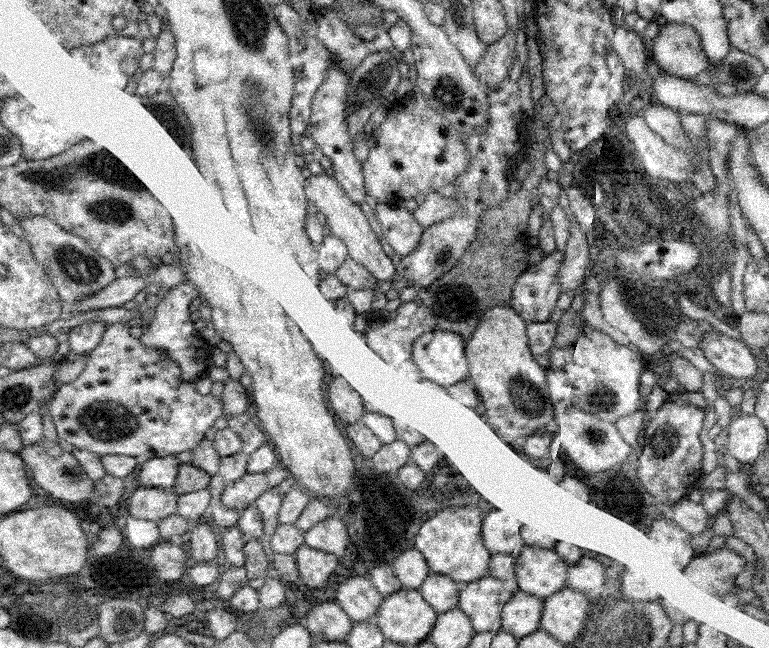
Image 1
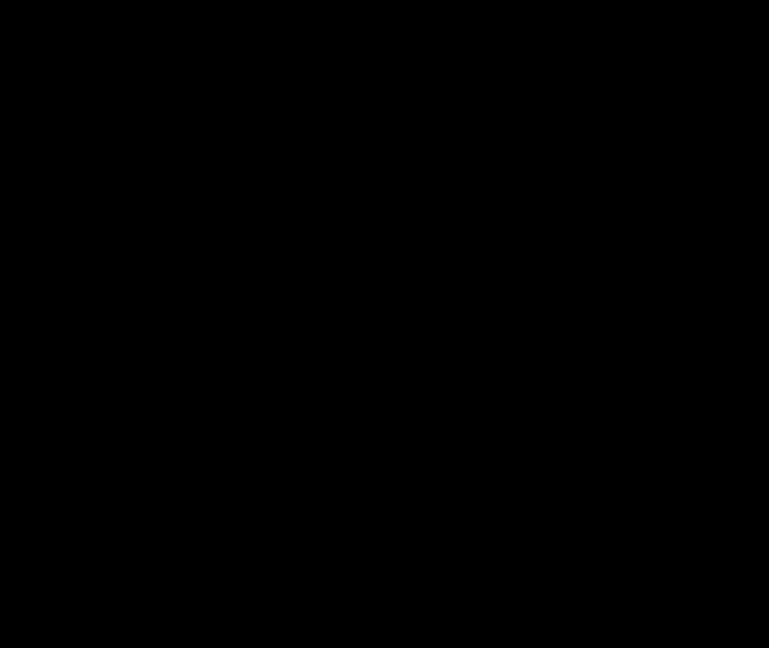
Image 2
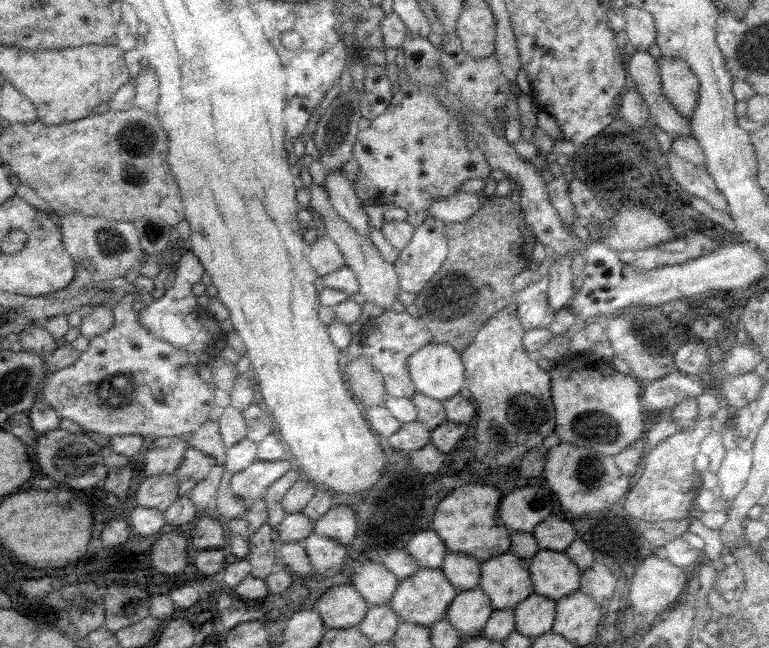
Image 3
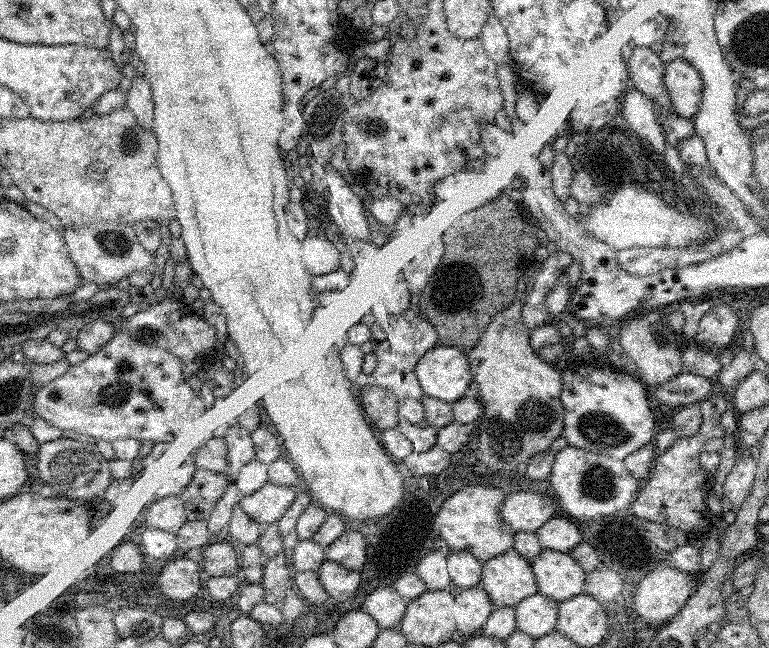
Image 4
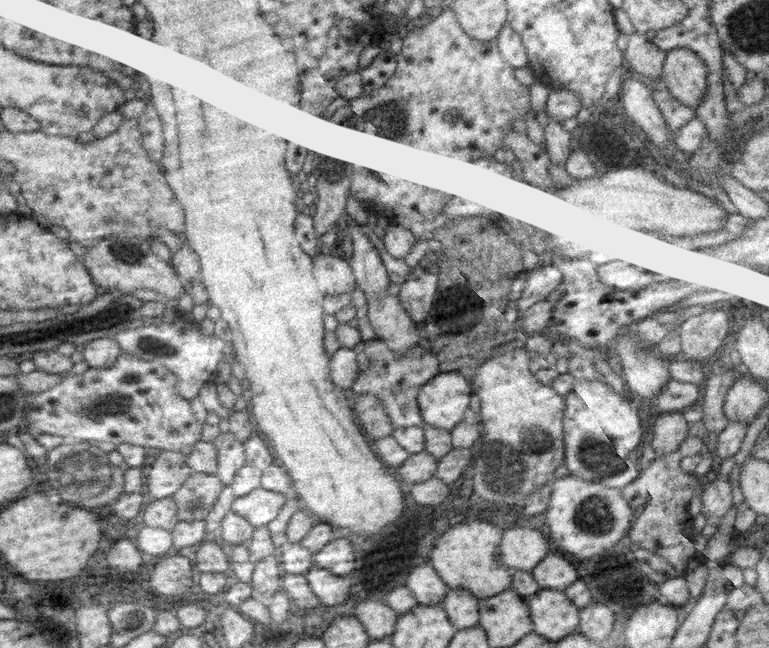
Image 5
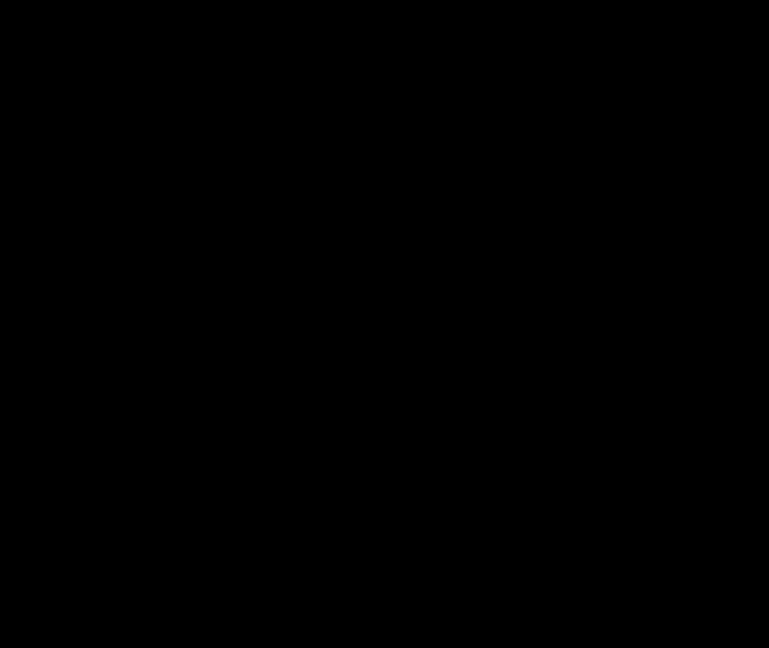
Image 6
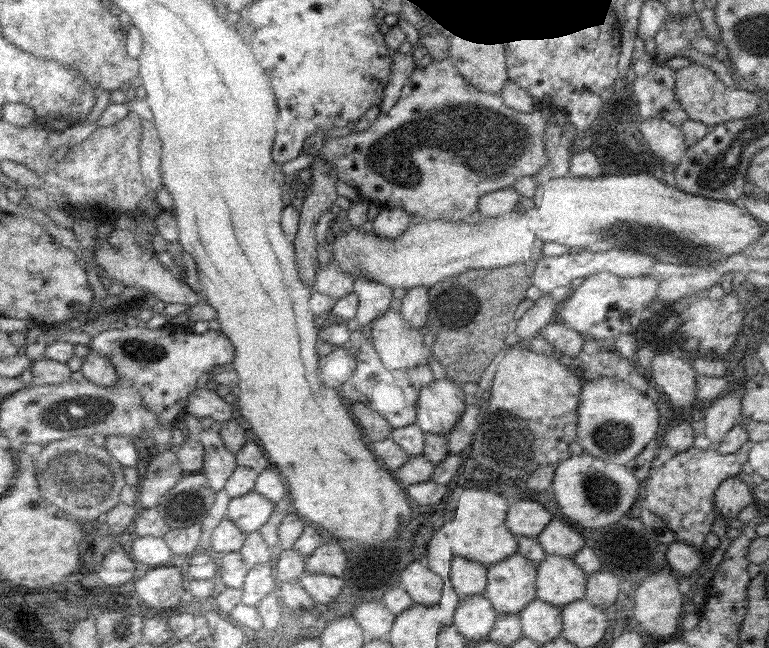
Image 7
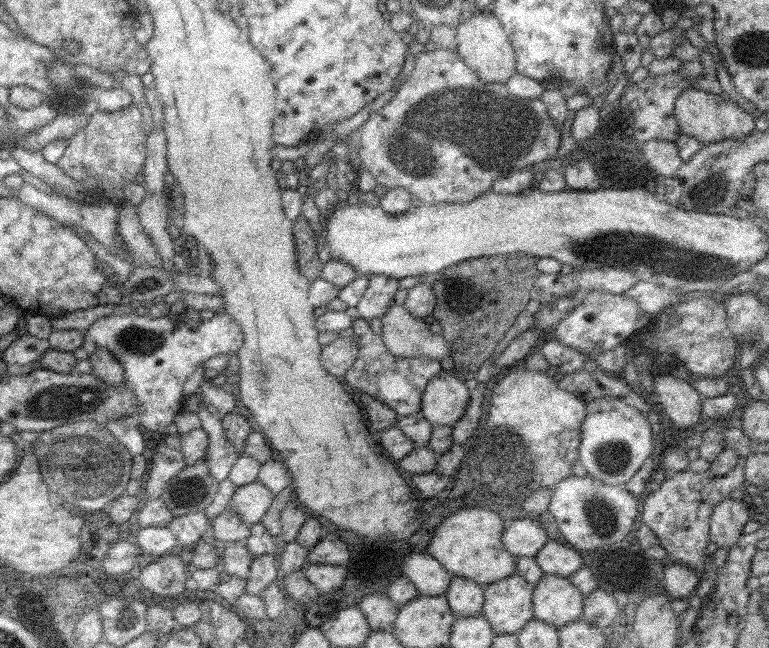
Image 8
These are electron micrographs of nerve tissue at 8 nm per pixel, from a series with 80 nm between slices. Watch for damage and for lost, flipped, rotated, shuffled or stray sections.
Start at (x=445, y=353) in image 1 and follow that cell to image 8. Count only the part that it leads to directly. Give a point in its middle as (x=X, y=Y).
(x=445, y=397)

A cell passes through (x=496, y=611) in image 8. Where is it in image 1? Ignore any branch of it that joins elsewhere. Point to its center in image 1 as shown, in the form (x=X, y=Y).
(x=488, y=602)

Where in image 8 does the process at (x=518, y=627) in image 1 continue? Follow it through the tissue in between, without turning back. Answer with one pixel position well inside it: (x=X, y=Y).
(x=537, y=642)

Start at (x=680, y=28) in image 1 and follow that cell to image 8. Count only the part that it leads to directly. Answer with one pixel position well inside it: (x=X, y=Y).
(x=702, y=115)

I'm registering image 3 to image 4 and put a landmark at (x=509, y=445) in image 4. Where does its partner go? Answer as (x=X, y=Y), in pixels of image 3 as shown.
(x=504, y=448)

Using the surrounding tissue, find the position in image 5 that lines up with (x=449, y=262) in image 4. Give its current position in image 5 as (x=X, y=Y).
(x=450, y=288)

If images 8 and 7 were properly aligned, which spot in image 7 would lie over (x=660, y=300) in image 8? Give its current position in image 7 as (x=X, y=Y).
(x=664, y=286)

